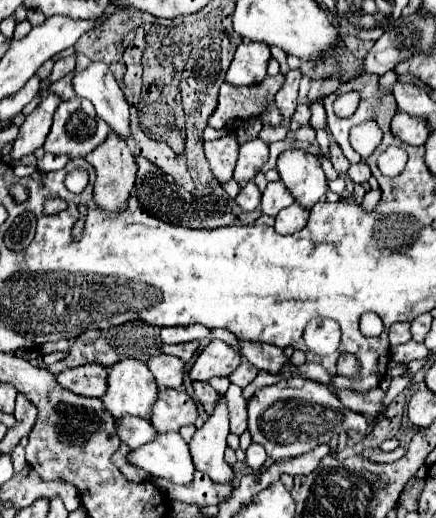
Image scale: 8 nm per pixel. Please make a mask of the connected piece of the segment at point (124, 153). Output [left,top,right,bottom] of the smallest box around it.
[87,132,137,216]

